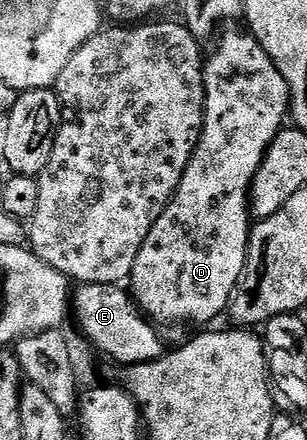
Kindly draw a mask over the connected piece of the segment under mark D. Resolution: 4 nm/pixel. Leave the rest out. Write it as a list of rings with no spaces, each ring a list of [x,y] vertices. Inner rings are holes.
[[[223,31],[213,45],[213,47],[215,46],[214,53],[212,53],[211,56],[209,53],[209,55],[205,57],[206,117],[202,123],[202,133],[198,139],[198,145],[192,154],[192,158],[188,162],[188,170],[184,170],[184,178],[180,178],[180,186],[176,190],[176,194],[170,199],[170,204],[164,210],[164,214],[160,214],[160,218],[156,218],[156,226],[152,226],[148,238],[144,238],[144,246],[140,250],[140,254],[136,254],[136,266],[132,266],[132,274],[128,281],[129,291],[134,297],[134,303],[154,322],[163,320],[166,324],[213,325],[210,323],[212,323],[221,312],[223,315],[223,313],[229,309],[234,299],[234,293],[237,292],[238,285],[242,283],[242,273],[246,271],[246,259],[248,258],[248,250],[250,249],[250,229],[252,227],[252,189],[254,179],[260,170],[260,166],[264,162],[266,151],[270,149],[272,142],[287,123],[288,113],[290,112],[290,87],[286,79],[280,74],[280,70],[276,70],[272,58],[268,58],[264,46],[260,46],[260,42],[256,42],[256,38],[251,36],[249,31],[241,31],[242,32]]]

